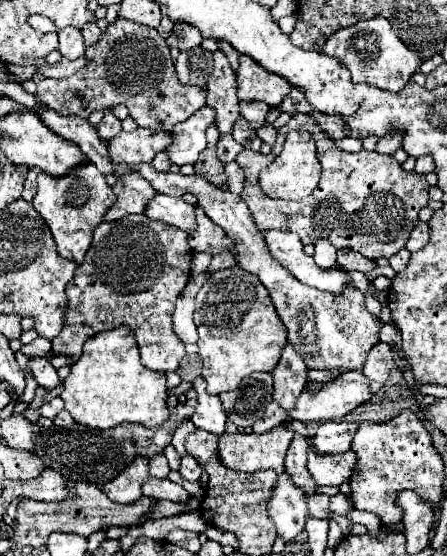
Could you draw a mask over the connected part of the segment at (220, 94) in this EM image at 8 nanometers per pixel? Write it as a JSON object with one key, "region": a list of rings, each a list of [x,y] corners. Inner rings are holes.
{"region":[[[221,51],[213,53],[213,73],[207,79],[207,105],[217,111],[215,125],[219,133],[231,133],[233,123],[239,117],[237,83],[227,57]]]}

